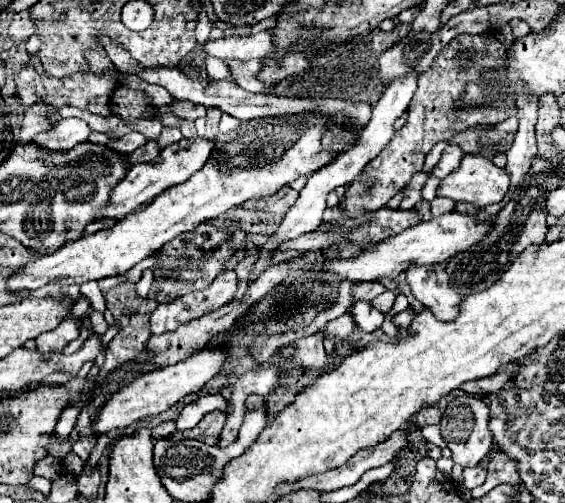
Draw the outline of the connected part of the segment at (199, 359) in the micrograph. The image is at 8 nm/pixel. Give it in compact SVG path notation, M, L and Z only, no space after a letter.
M207 348L207 350L201 350L193 356L189 356L189 360L183 360L181 364L139 376L137 380L125 384L125 388L121 388L119 392L113 392L109 396L109 400L101 408L97 408L95 418L89 424L91 432L105 434L111 430L123 430L129 424L133 424L145 416L153 416L153 414L167 410L169 406L179 402L183 396L187 396L191 392L199 392L203 388L203 384L221 370L225 358L227 356L225 356L223 348Z

